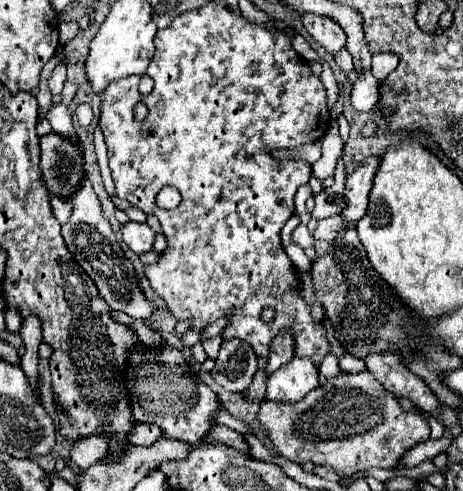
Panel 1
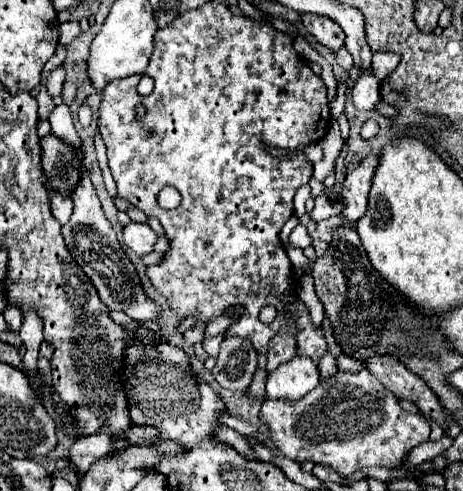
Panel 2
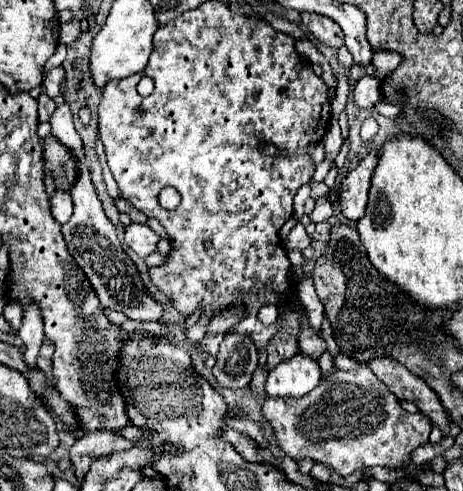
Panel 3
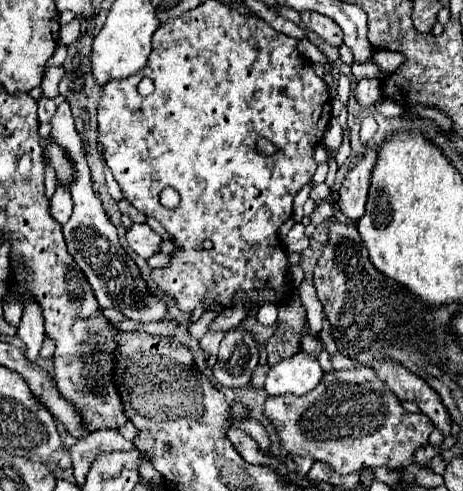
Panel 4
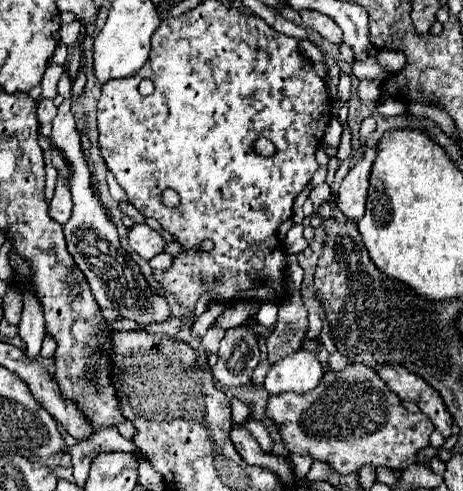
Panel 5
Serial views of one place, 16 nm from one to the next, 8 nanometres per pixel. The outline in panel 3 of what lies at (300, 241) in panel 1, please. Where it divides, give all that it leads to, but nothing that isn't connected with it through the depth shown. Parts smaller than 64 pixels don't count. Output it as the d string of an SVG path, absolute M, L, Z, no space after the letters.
M296 224L292 230L290 230L290 234L288 234L288 238L286 238L286 250L304 250L304 248L308 248L310 246L310 238L308 238L308 234L306 234L306 230L304 230L304 224Z

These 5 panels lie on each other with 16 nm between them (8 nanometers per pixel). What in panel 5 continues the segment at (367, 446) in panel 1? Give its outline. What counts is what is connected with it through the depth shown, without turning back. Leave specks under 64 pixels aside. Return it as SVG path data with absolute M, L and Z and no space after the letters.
M352 364L340 372L328 370L312 392L270 396L268 416L280 428L290 452L324 460L340 474L352 474L364 464L406 470L416 462L418 452L430 444L428 438L434 432L428 416L408 412L396 392L372 368L362 364Z

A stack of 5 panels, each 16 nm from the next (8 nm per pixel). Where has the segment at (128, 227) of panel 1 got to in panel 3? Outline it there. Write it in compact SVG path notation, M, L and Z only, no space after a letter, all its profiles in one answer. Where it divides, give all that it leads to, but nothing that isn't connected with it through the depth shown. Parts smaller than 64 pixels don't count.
M130 224L126 226L126 244L142 258L156 252L156 246L160 242L160 236L148 226L148 224Z

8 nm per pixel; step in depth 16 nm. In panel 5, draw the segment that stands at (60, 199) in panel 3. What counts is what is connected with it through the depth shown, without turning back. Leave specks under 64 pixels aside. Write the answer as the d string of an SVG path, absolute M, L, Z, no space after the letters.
M58 178L58 182L56 182L56 192L54 192L54 198L52 198L52 202L50 202L48 214L50 214L52 220L64 224L64 222L70 218L70 212L72 212L70 188L64 184L64 180Z

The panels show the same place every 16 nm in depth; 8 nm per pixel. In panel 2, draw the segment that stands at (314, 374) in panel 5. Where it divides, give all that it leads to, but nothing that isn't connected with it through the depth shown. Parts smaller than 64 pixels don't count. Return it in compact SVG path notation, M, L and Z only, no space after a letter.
M294 356L268 374L266 396L268 398L302 398L320 384L318 364L308 356Z

